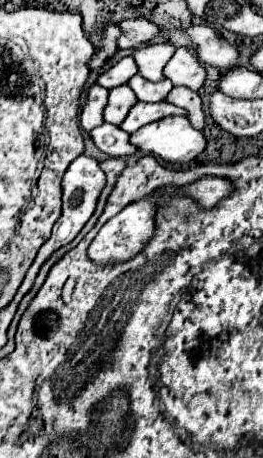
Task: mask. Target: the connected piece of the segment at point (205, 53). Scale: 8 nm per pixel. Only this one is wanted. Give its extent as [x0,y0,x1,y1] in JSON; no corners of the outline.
[185,24,237,70]

